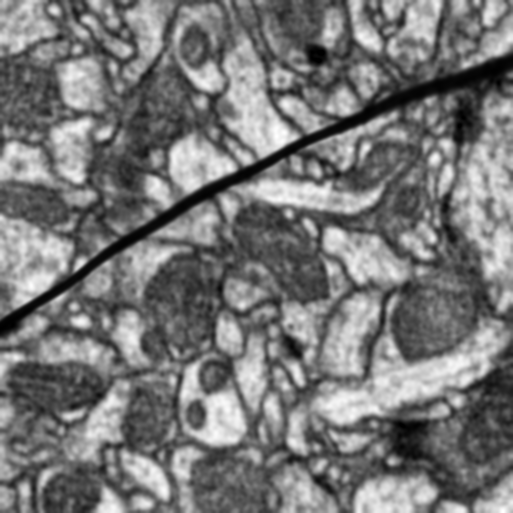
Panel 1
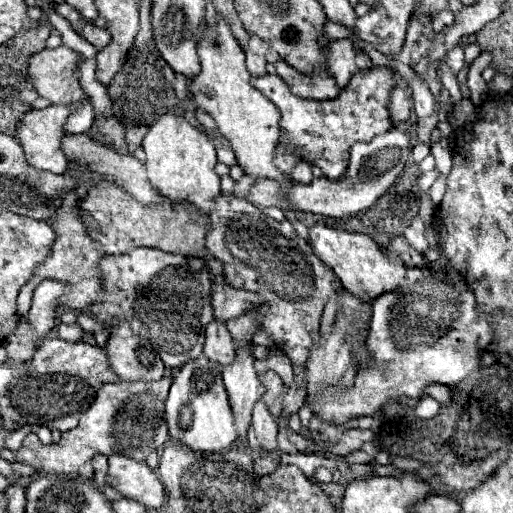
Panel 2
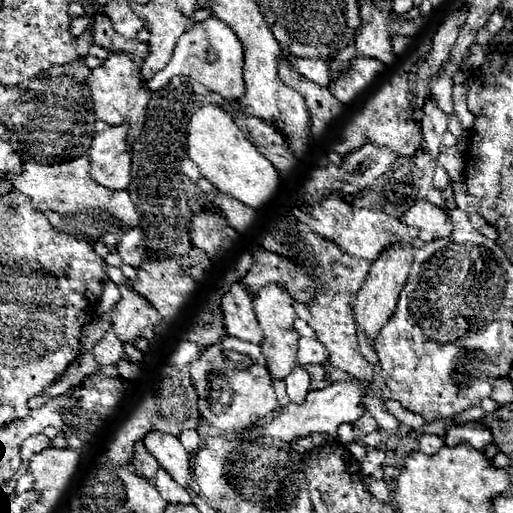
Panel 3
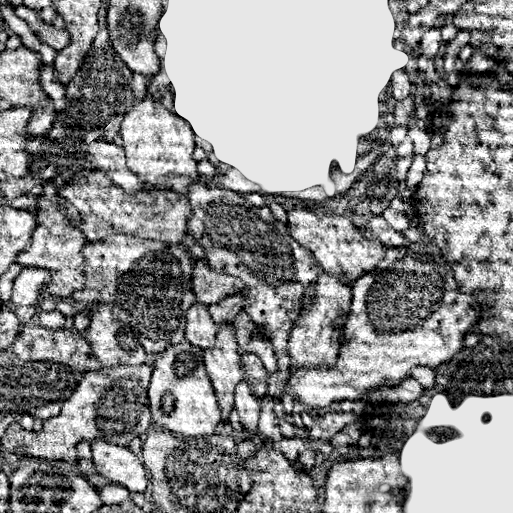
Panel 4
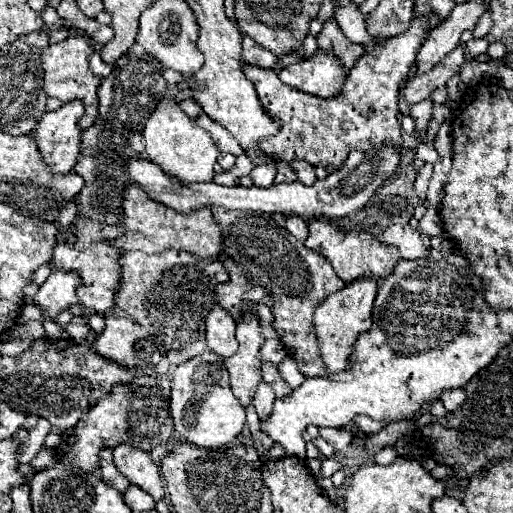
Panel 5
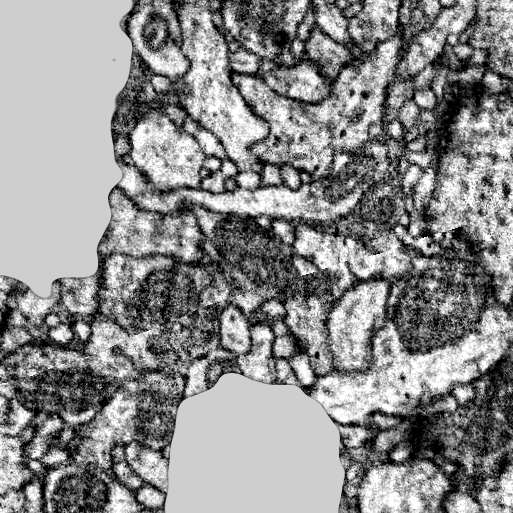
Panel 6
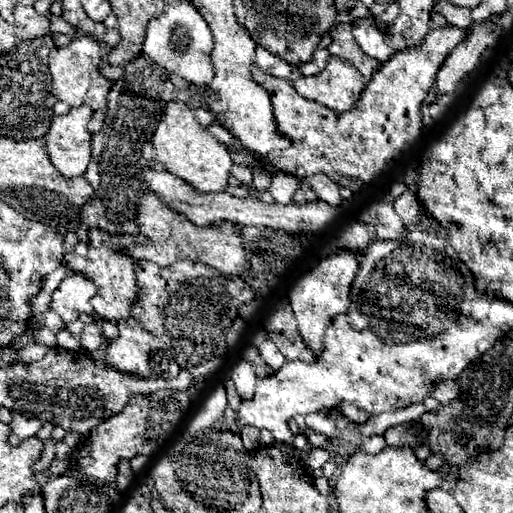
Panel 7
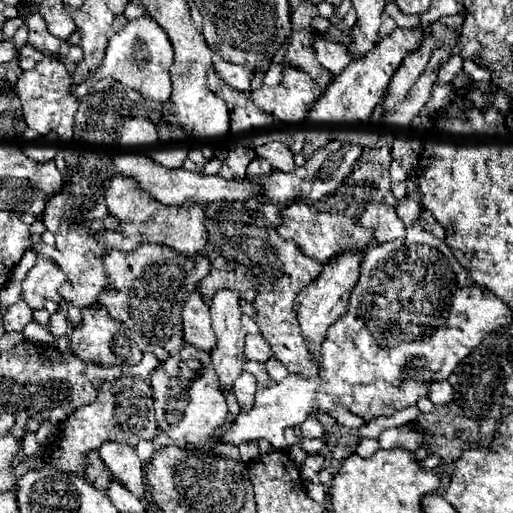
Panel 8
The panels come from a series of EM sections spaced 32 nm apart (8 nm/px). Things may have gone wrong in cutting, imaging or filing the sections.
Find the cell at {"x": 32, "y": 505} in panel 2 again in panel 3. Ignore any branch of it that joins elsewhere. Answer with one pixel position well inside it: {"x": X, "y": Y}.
{"x": 102, "y": 492}

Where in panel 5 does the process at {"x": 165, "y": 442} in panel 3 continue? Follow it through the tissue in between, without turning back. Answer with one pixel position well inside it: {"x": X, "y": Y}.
{"x": 136, "y": 465}

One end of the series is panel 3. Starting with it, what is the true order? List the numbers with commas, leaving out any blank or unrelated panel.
3, 8, 7, 5, 6, 1, 4, 2

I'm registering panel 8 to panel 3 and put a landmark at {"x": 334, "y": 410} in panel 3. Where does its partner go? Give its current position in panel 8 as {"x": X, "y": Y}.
{"x": 280, "y": 413}

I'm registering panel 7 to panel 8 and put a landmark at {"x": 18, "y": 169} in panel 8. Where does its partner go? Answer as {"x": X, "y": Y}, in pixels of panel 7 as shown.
{"x": 50, "y": 180}

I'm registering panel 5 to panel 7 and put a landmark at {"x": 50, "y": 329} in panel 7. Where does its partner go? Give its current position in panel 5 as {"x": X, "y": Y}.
{"x": 39, "y": 320}

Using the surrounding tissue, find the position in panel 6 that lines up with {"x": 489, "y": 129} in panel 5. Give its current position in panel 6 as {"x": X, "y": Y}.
{"x": 475, "y": 133}

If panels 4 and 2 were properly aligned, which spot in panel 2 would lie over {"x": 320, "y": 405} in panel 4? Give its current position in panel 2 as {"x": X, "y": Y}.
{"x": 338, "y": 421}

